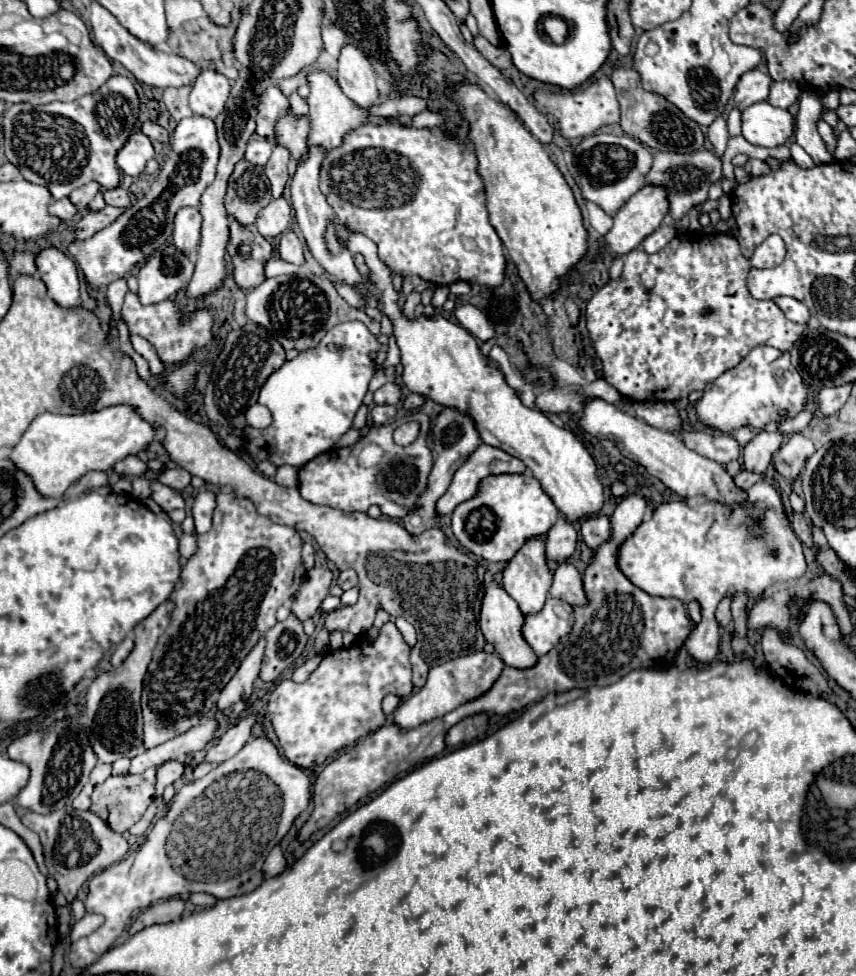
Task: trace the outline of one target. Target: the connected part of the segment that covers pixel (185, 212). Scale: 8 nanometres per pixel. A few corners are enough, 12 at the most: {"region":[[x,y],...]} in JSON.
{"region":[[184,207],[174,221],[174,245],[188,257],[200,243],[202,217]]}

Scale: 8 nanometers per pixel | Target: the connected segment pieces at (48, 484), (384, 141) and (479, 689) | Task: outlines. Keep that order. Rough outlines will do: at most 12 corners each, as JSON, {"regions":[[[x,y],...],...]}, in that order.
{"regions":[[[130,405],[38,415],[10,459],[44,497],[156,439]],[[360,125],[320,191],[402,277],[498,287],[474,153]],[[496,653],[432,667],[396,707],[410,731],[490,691],[504,669]]]}

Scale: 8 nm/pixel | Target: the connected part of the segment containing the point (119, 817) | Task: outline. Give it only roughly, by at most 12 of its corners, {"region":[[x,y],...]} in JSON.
{"region":[[160,765],[112,775],[94,787],[90,811],[128,831],[154,799]]}

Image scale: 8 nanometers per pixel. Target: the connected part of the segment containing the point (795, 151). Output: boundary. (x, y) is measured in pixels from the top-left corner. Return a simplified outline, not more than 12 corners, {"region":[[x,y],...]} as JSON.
{"region":[[798,143],[790,145],[792,159],[802,169],[814,167],[810,157]]}

